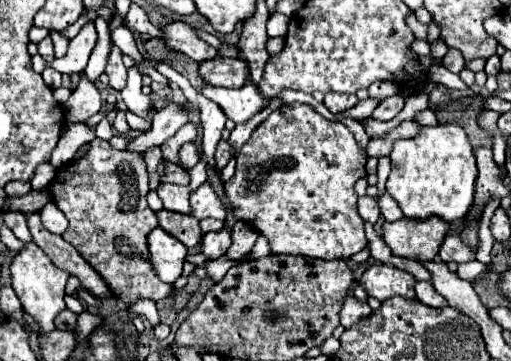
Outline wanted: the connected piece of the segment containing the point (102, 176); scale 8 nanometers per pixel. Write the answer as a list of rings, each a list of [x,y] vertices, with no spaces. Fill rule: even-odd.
[[[94,138],[86,146],[88,150],[84,152],[84,156],[74,162],[68,162],[68,166],[62,166],[64,170],[56,172],[48,188],[52,202],[64,212],[64,216],[70,222],[62,238],[80,252],[80,256],[108,282],[112,292],[124,304],[132,304],[142,298],[150,298],[158,302],[172,292],[172,286],[164,284],[154,274],[150,262],[146,262],[146,234],[150,234],[150,230],[158,226],[158,220],[146,202],[148,172],[144,164],[144,154],[130,152],[130,150],[116,150],[110,146],[108,140],[100,140],[100,138]]]

